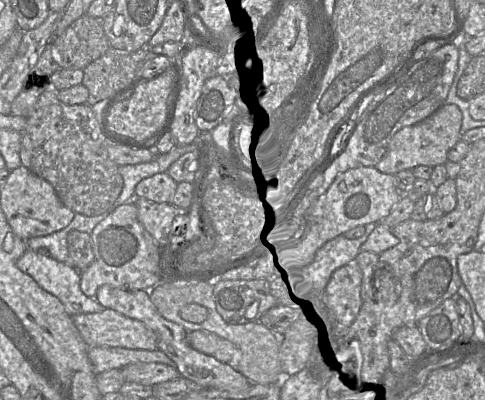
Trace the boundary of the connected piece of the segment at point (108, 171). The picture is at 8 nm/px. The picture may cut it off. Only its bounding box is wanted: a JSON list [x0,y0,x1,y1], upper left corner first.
[21,87,123,216]

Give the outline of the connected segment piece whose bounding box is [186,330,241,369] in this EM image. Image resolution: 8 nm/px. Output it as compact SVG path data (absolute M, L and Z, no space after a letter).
M208 331L188 332L186 339L189 345L216 360L232 366L234 369L240 361L240 350L230 341Z

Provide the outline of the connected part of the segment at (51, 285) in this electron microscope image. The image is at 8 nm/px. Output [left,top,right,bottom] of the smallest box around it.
[16,249,105,316]

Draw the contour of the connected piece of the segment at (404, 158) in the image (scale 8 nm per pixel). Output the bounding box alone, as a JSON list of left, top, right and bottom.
[376,104,462,175]

